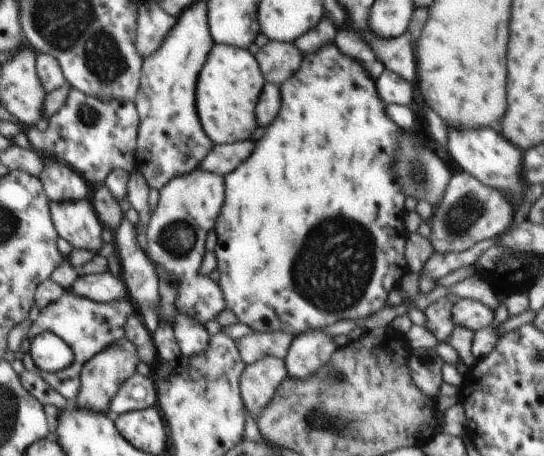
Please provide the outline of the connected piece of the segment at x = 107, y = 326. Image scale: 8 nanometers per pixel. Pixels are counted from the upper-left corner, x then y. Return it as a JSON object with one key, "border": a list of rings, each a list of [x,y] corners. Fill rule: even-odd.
{"border":[[[65,291],[57,301],[40,309],[39,316],[32,322],[27,338],[33,339],[36,335],[43,332],[54,333],[69,345],[71,351],[74,353],[73,361],[61,371],[41,372],[37,367],[33,367],[31,355],[27,353],[23,354],[23,363],[26,369],[37,371],[56,392],[59,392],[63,397],[68,399],[69,408],[73,408],[80,390],[80,375],[85,363],[99,354],[101,350],[107,349],[114,342],[125,338],[125,323],[127,323],[127,319],[131,315],[135,314],[130,300],[127,297],[102,304]]]}

